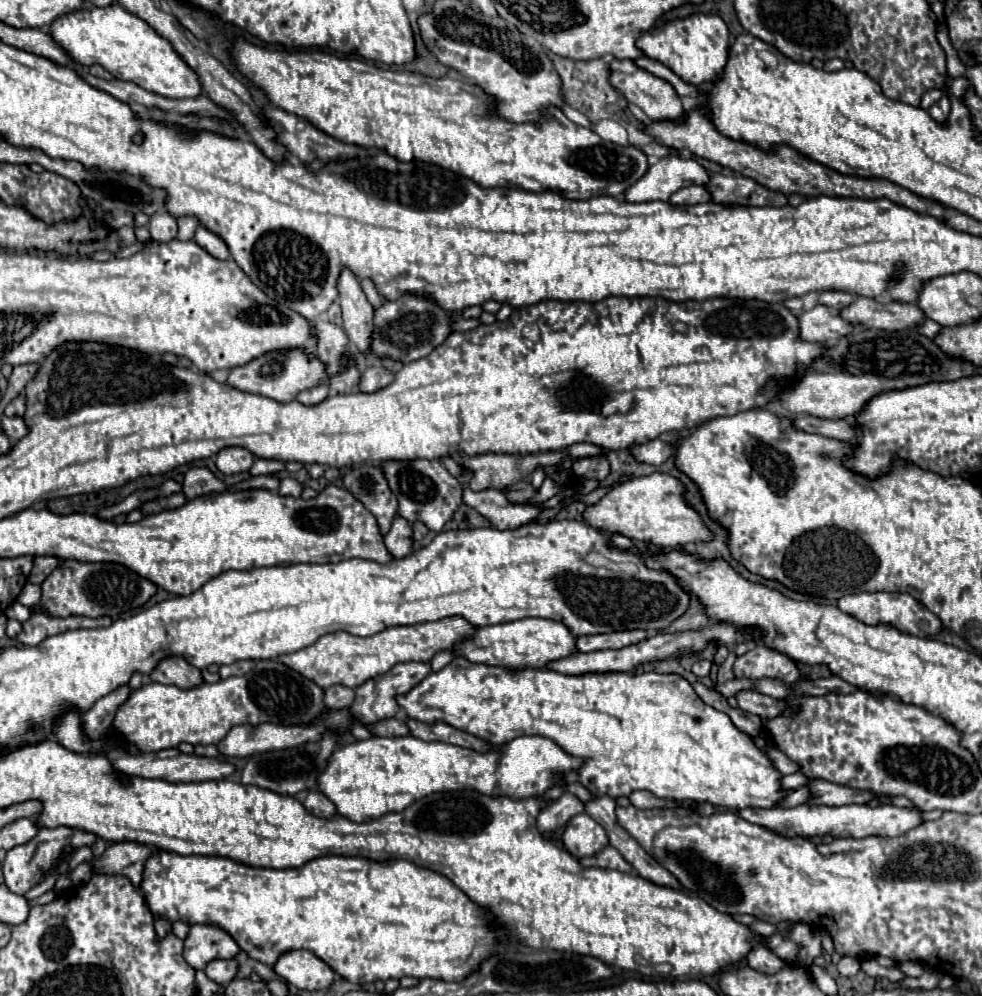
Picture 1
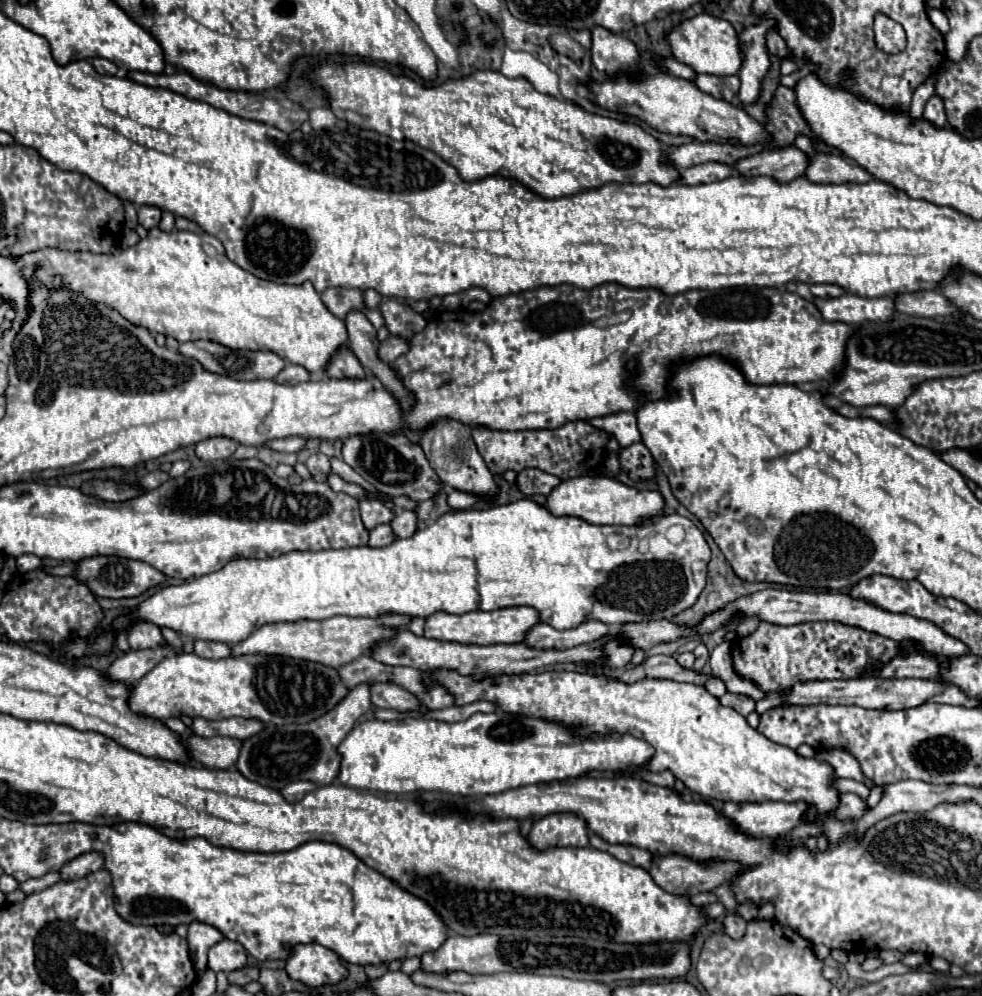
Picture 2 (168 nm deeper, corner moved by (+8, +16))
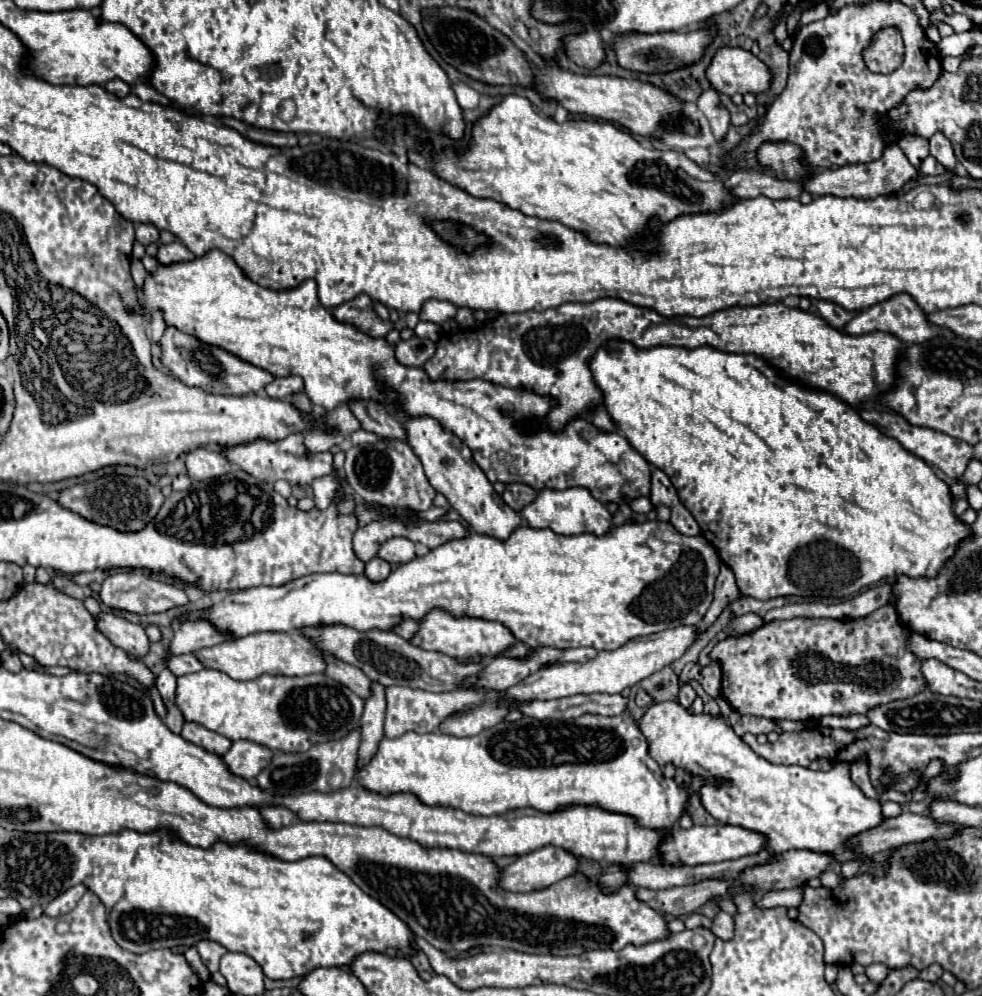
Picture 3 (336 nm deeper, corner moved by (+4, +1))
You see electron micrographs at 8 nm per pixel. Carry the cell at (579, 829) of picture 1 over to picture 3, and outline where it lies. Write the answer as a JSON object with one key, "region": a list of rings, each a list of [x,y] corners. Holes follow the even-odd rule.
{"region":[[[545,845],[527,855],[521,855],[515,863],[503,869],[499,879],[501,887],[515,893],[529,893],[549,887],[559,879],[577,871],[579,857],[563,847]]]}

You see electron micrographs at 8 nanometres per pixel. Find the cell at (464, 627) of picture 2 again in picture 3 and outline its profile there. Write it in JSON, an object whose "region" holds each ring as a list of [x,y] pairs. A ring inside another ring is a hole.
{"region":[[[433,609],[421,623],[419,623],[419,633],[411,639],[413,645],[425,649],[425,651],[441,651],[445,655],[457,657],[457,659],[473,659],[473,657],[485,657],[485,659],[493,659],[497,655],[501,655],[503,651],[507,651],[509,647],[513,647],[517,643],[517,639],[513,639],[513,631],[509,631],[505,625],[495,623],[495,621],[485,621],[485,619],[471,619],[471,617],[459,617],[455,619],[453,615],[445,613],[443,609]]]}

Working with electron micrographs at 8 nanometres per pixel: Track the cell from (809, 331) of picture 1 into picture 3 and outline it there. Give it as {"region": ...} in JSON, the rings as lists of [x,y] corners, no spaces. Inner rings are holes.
{"region":[[[901,293],[901,295],[895,295],[883,303],[877,303],[873,307],[869,307],[867,311],[861,311],[857,313],[845,327],[843,331],[847,335],[865,335],[865,333],[873,333],[873,331],[883,331],[883,333],[889,333],[893,337],[897,337],[899,341],[903,341],[905,345],[909,343],[923,343],[927,339],[933,339],[941,333],[941,329],[937,329],[935,325],[929,325],[927,319],[925,319],[925,313],[919,309],[919,305],[907,295],[907,293]]]}

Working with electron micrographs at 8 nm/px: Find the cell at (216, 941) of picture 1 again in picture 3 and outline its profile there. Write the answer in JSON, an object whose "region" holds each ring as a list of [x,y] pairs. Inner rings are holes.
{"region":[[[201,941],[201,943],[197,943],[197,951],[199,951],[201,961],[205,963],[205,967],[209,969],[211,975],[219,971],[219,959],[227,953],[225,947],[221,947],[219,943],[213,943],[213,941]]]}

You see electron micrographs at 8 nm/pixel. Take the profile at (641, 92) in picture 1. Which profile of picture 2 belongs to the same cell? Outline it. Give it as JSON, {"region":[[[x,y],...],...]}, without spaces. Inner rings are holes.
{"region":[[[595,26],[591,30],[591,60],[593,66],[607,74],[637,74],[641,66],[639,50],[625,34],[609,32],[601,26]]]}

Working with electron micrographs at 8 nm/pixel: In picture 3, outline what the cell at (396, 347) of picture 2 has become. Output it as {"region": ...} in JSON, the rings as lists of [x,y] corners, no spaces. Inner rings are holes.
{"region":[[[417,335],[395,345],[395,359],[405,367],[421,367],[433,353],[435,353],[433,341],[419,339]]]}

